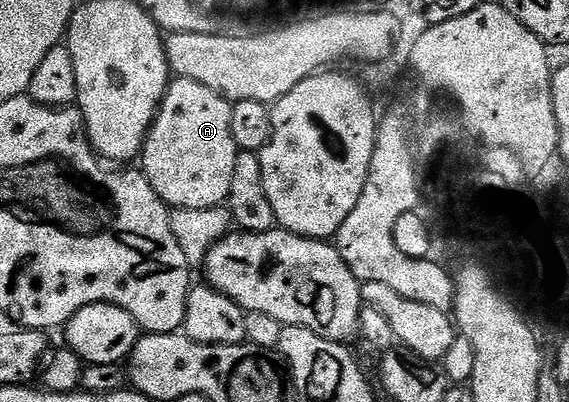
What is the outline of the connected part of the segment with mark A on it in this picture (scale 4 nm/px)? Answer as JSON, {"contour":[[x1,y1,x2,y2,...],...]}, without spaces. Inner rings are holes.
{"contour":[[179,77,173,78,144,139,142,170,154,193,175,209,210,209,228,202,238,148,230,133,232,103,218,93]]}

